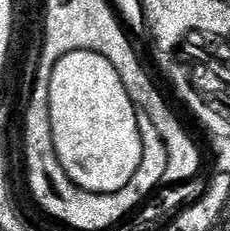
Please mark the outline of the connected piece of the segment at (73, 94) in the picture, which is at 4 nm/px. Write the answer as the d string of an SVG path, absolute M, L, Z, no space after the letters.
M75 51L59 59L51 75L49 92L51 131L59 163L79 188L88 193L114 193L131 183L131 175L135 175L143 155L143 143L137 126L138 112L137 106L124 90L115 67L103 55L91 51Z

